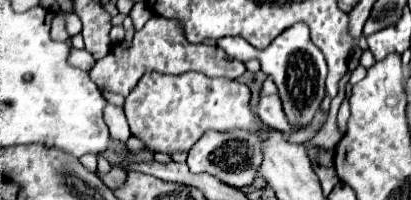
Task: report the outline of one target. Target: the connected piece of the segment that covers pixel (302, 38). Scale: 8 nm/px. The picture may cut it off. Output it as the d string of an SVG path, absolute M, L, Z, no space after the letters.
M295 24L293 28L287 28L263 52L257 52L249 42L241 38L221 38L217 40L217 46L221 46L229 56L241 62L247 62L251 58L257 58L261 62L261 70L273 78L279 90L279 98L283 102L283 112L295 130L309 126L313 122L313 116L317 108L321 106L321 100L325 98L327 64L325 64L323 52L311 42L309 28L305 28L305 24Z

